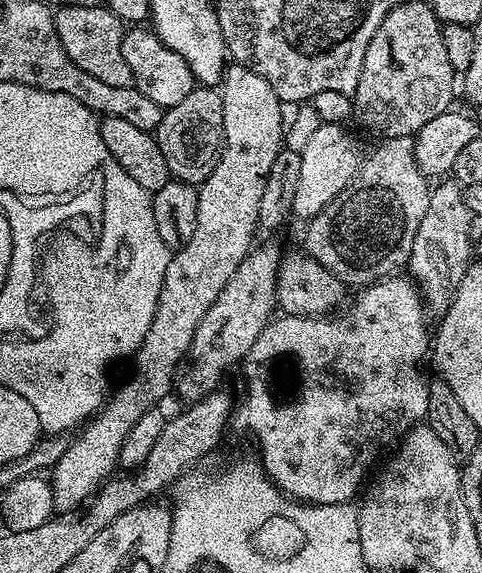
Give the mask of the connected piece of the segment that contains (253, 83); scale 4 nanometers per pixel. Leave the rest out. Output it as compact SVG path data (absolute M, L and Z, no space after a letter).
M229 65L224 71L222 83L222 124L224 125L224 150L220 153L214 172L205 182L198 186L198 224L194 224L194 236L184 242L182 249L175 251L166 268L166 276L162 280L162 292L158 296L158 308L154 312L154 320L150 324L150 332L136 349L132 366L132 375L117 388L111 391L102 409L69 441L66 452L62 452L62 460L50 471L52 488L52 505L60 512L76 512L89 500L95 498L101 486L113 477L117 469L122 440L134 428L134 423L146 411L159 407L160 401L174 390L174 379L177 377L176 365L185 361L190 344L194 340L194 332L198 324L202 324L202 316L210 312L210 304L218 300L218 292L226 288L226 280L234 276L238 264L253 249L252 237L258 234L260 217L258 208L262 205L262 188L266 188L266 176L270 176L270 167L280 155L286 142L286 114L282 109L279 96L258 76L258 72L250 72L245 66Z

